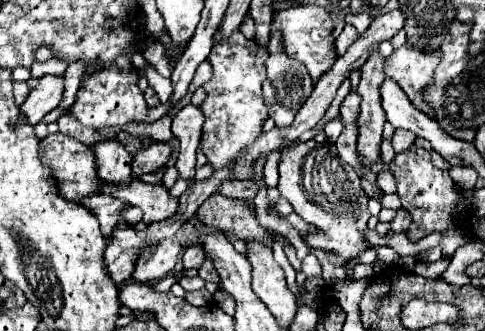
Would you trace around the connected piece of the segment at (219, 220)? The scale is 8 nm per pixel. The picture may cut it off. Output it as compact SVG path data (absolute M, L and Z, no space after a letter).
M222 193L208 197L200 205L196 217L200 223L206 223L220 231L234 231L234 235L238 235L242 241L258 239L262 243L268 243L270 248L273 246L274 239L268 237L268 233L258 225L252 209L246 203L224 197Z

